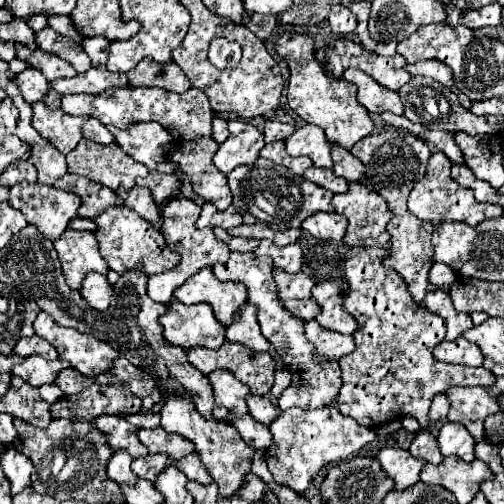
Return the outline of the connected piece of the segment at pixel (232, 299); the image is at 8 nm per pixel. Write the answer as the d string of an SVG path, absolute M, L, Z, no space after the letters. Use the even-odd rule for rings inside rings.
M204 267L184 281L184 285L176 289L174 297L186 305L210 303L216 319L228 327L232 323L234 311L246 303L246 289L242 283L218 281L212 269Z

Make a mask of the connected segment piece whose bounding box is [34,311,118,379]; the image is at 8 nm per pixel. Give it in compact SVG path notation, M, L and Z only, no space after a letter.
M44 311L38 313L34 329L36 335L56 347L58 359L68 361L70 367L80 371L84 377L94 379L102 373L108 373L112 369L112 361L118 357L118 353L108 343L88 333L56 325L56 321L52 321L52 317L48 317Z

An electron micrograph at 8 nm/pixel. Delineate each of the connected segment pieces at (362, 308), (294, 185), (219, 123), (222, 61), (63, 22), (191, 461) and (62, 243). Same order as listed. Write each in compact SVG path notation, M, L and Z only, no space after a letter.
M350 247L346 253L346 267L344 267L344 279L350 285L348 297L344 301L344 309L358 321L358 329L352 335L356 349L340 359L342 369L342 389L338 393L338 409L342 415L352 417L364 427L380 427L388 421L402 419L406 415L412 415L418 419L422 427L428 427L428 407L438 393L446 393L454 385L462 387L476 387L476 385L492 385L494 377L484 367L464 367L464 365L450 365L436 361L432 355L432 349L436 343L444 339L446 333L446 321L442 317L436 317L422 305L416 305L412 299L408 285L404 279L390 267L386 267L382 261L390 255L390 247Z
M258 157L254 165L240 165L228 175L228 185L232 191L232 205L244 217L244 223L262 223L270 229L284 231L290 227L300 227L300 223L314 211L334 211L332 209L332 191L306 181L304 177L294 175L284 165L278 165L270 159Z
M214 117L212 119L212 139L216 143L222 143L226 137L228 137L228 123L226 123L226 119Z
M216 39L216 45L210 47L210 61L212 65L224 69L224 67L236 67L240 61L242 49L240 45L236 45L236 41L228 41L228 39Z
M48 17L48 25L50 25L56 33L60 33L60 35L64 35L64 37L70 37L70 39L76 39L76 43L82 45L82 37L80 37L80 33L76 33L76 29L72 29L70 17Z
M196 453L186 455L184 459L176 461L174 465L176 465L190 481L198 481L198 483L204 483L204 485L208 485L208 483L212 481L212 477L210 477L208 471L204 469L204 465L200 463L200 457L196 457Z
M68 227L60 241L54 243L54 247L58 251L66 283L72 289L80 289L86 273L98 271L106 275L108 271L108 263L98 253L98 241L92 231L74 231Z

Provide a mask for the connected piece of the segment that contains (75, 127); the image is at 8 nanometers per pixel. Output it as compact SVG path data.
M34 103L32 125L36 131L46 137L58 151L68 153L82 139L82 123L86 121L82 115L74 117L64 113L62 109L48 109L44 103Z

